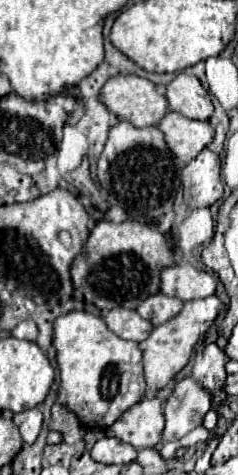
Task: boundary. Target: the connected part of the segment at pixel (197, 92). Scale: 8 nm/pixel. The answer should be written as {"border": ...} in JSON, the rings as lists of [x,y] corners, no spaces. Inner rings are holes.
{"border":[[[179,72],[169,84],[165,98],[173,112],[179,112],[193,120],[209,120],[213,114],[213,104],[209,92],[201,86],[199,78],[193,74]]]}

